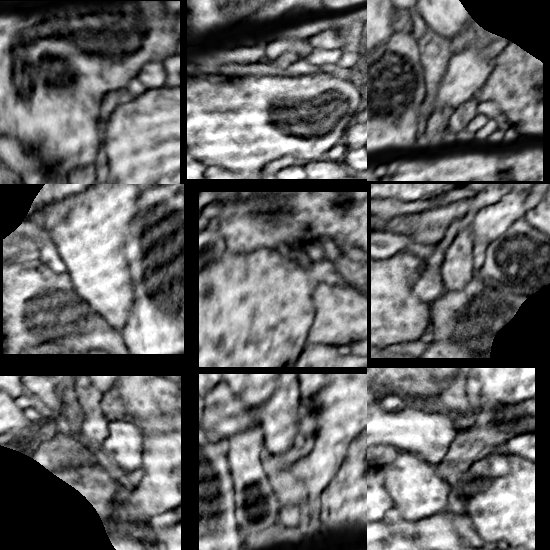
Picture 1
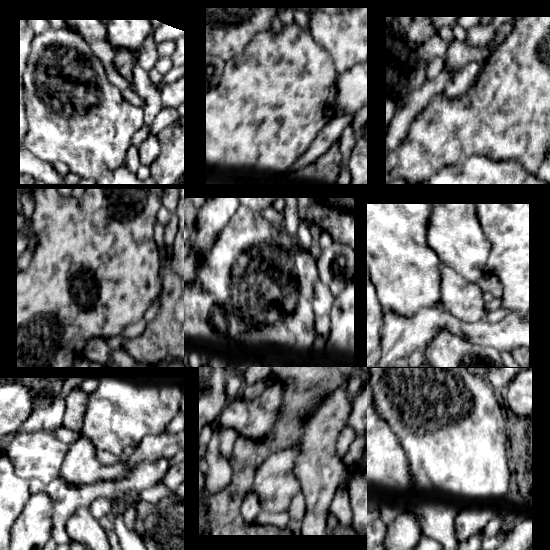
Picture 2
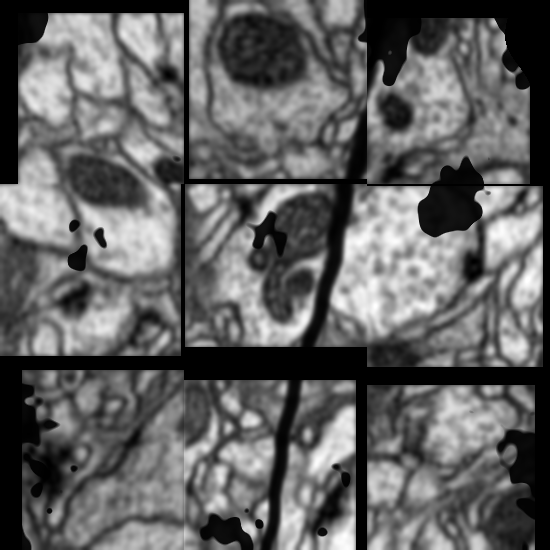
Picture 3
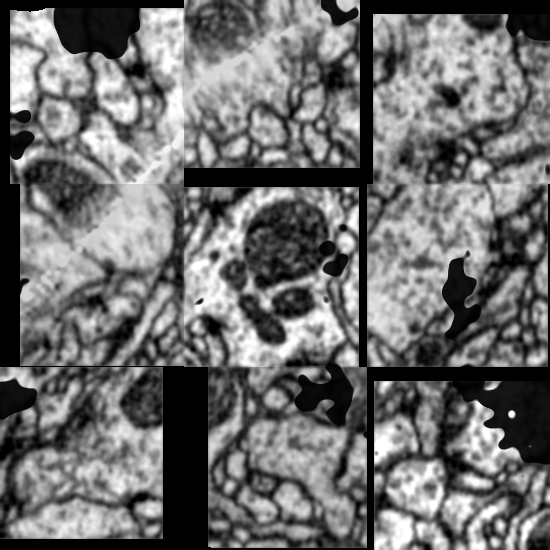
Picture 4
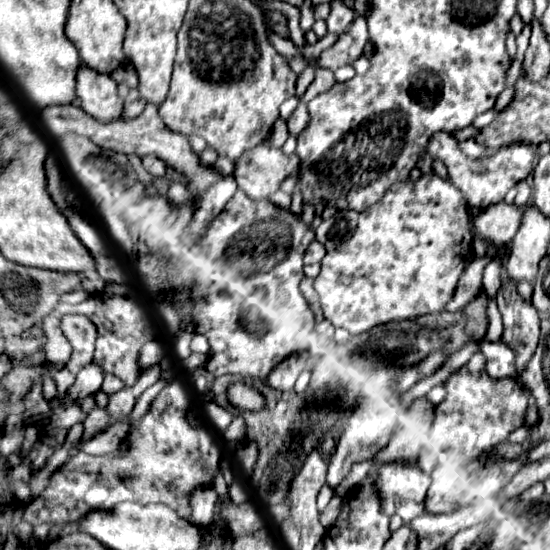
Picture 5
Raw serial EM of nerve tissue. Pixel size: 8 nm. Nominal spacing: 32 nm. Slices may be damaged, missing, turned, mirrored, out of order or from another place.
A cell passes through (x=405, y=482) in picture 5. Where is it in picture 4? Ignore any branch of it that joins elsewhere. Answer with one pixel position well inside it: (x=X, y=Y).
(x=421, y=486)

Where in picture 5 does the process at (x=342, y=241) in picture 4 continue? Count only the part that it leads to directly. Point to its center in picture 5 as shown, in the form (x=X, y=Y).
(x=315, y=254)

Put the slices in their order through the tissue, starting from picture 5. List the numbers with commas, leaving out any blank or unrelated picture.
5, 2, 3, 1, 4

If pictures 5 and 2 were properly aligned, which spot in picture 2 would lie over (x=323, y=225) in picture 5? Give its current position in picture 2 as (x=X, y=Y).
(x=323, y=260)

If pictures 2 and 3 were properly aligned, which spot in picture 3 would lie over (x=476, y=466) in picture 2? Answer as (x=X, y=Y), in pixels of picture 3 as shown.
(x=146, y=248)

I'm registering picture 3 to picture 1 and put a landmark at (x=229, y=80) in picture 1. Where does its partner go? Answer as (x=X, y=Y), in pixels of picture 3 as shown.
(x=137, y=442)

